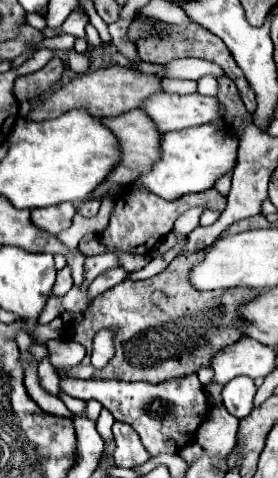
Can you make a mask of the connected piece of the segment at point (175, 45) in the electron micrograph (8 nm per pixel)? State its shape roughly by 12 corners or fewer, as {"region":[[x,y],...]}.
{"region":[[192,22],[174,36],[144,38],[140,60],[168,64],[188,56],[216,62],[246,110],[256,94],[218,36]]}

